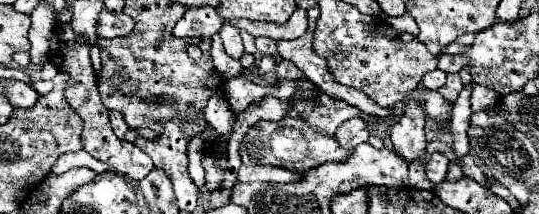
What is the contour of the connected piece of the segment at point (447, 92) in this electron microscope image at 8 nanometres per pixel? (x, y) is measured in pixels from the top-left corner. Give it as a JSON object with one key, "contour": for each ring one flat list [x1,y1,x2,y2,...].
{"contour":[[448,75,446,85,444,85,442,89,438,89,438,93,440,93,444,99,448,99,450,103,456,101,456,97,458,97,460,91,462,91,462,81,460,81,458,75]]}

